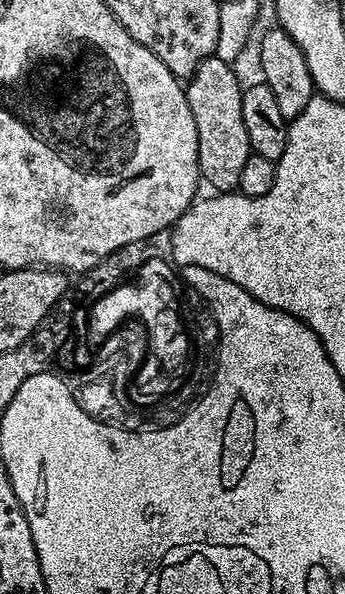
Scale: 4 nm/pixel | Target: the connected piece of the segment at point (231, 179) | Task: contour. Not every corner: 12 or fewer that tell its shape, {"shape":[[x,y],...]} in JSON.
{"shape":[[204,58],[186,82],[202,180],[238,186],[252,155],[244,86]]}

